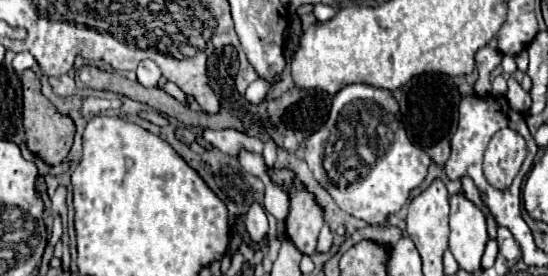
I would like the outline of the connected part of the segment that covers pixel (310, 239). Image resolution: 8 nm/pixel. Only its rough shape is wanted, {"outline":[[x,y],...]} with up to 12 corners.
{"outline":[[292,185],[286,233],[314,255],[322,209],[304,185]]}

